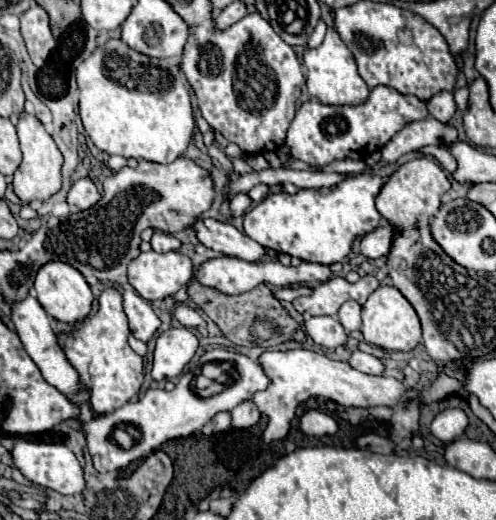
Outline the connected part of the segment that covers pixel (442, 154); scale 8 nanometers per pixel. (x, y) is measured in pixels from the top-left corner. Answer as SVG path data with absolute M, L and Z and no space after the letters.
M426 147L426 149L422 149L422 153L424 153L424 155L430 155L430 157L436 157L436 159L440 161L440 165L442 165L448 173L454 173L454 169L456 169L456 159L454 159L454 155L452 155L446 147Z

